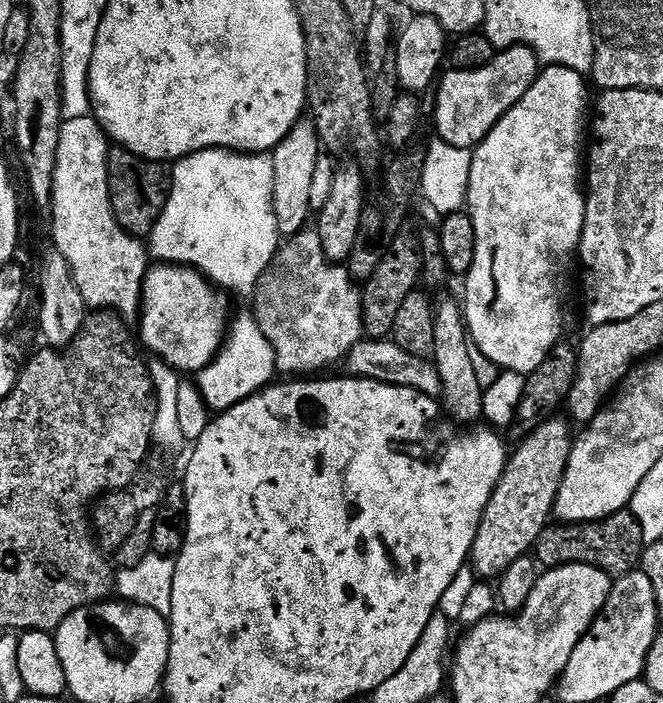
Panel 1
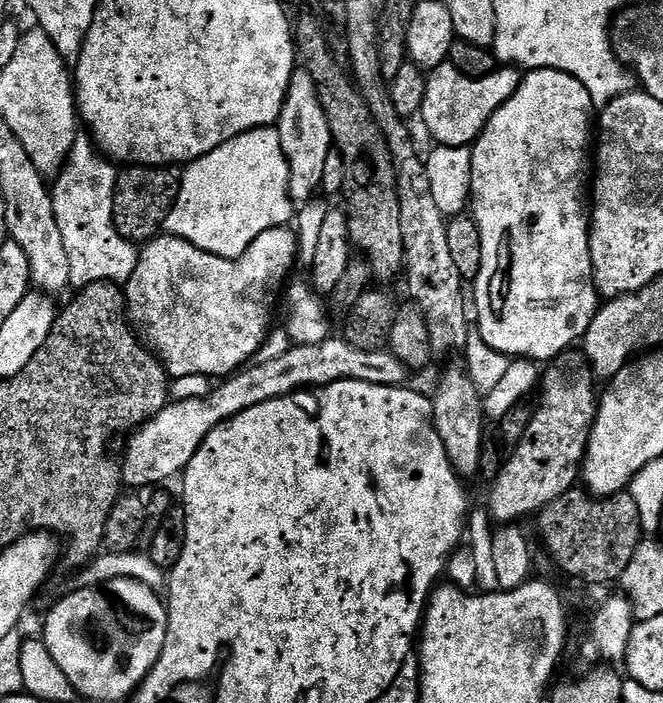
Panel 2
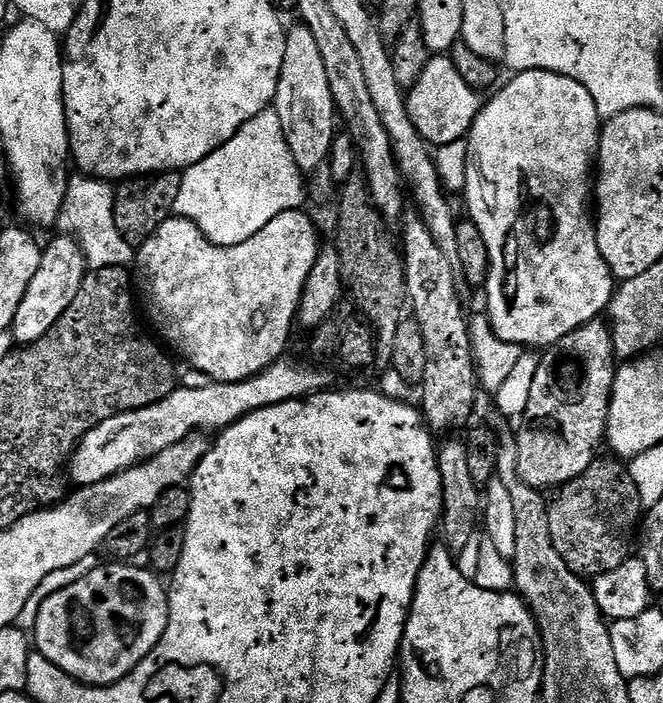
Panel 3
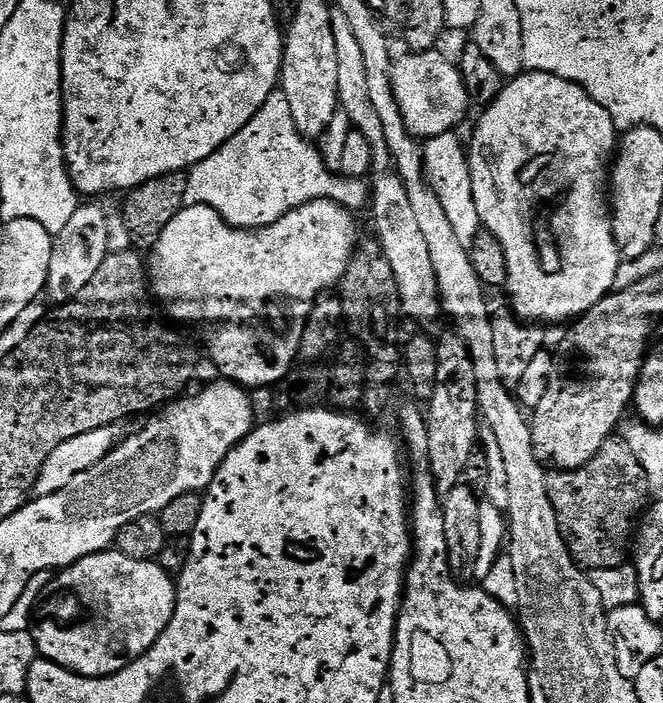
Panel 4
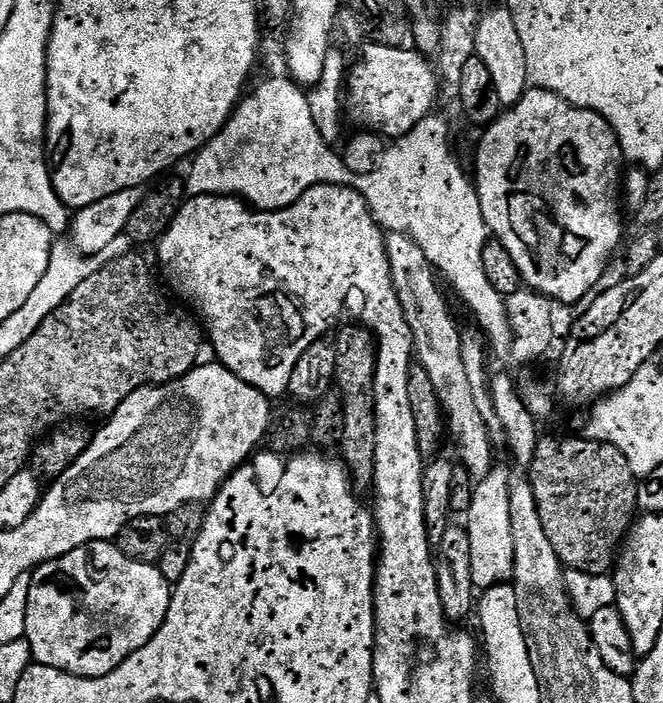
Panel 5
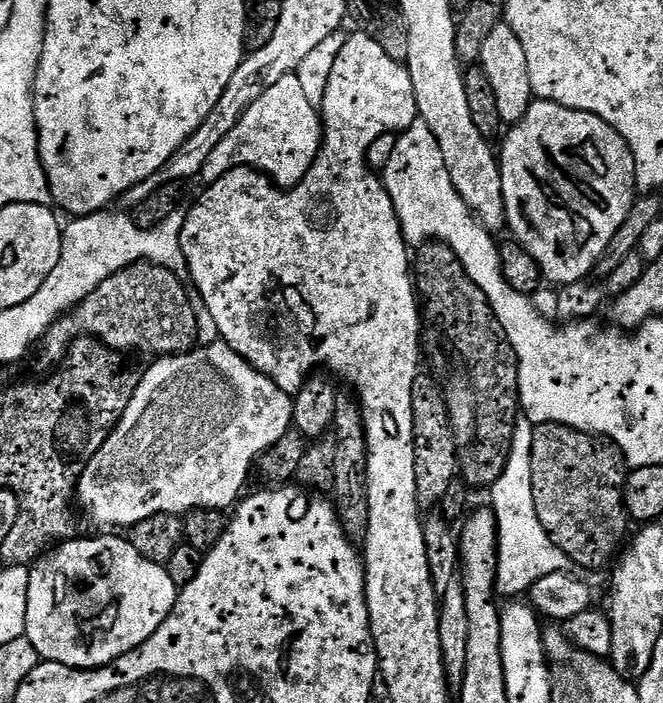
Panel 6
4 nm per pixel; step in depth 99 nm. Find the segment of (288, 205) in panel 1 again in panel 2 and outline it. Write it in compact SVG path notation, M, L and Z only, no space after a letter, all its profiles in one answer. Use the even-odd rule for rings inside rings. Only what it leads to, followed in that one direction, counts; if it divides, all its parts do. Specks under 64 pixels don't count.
M298 70L292 76L288 94L280 111L278 121L280 145L290 170L290 194L293 205L304 204L320 188L324 171L328 168L328 155L333 155L334 145L330 134L330 122L320 101L314 78L307 70Z

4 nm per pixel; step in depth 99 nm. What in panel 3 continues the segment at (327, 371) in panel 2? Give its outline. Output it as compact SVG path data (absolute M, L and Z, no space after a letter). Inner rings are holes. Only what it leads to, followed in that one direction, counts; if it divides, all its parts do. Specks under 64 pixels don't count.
M277 362L268 371L238 384L216 382L208 386L212 388L177 387L175 392L171 392L145 415L149 415L145 420L129 419L132 421L122 425L109 440L104 440L103 427L92 429L70 457L71 483L73 480L76 486L88 488L92 484L109 480L111 476L135 468L137 464L181 443L187 432L196 432L199 428L223 430L260 408L269 408L287 400L302 400L319 393L323 389L320 387L328 380L327 374L320 368L311 368L308 364L284 363Z

